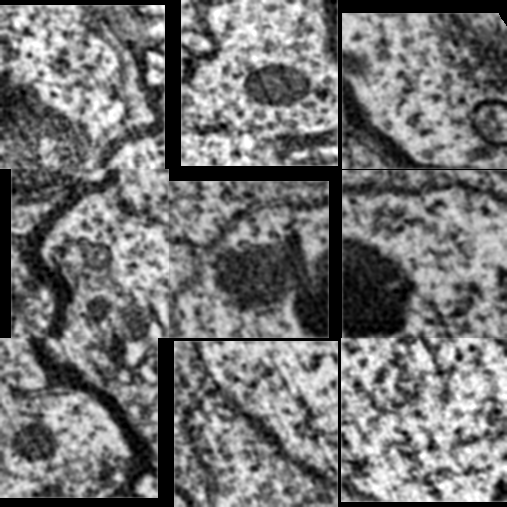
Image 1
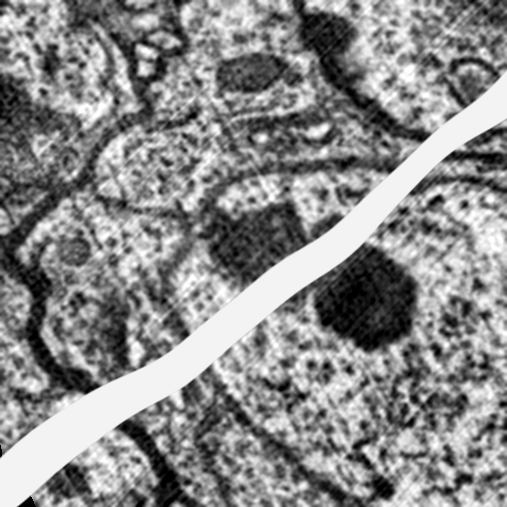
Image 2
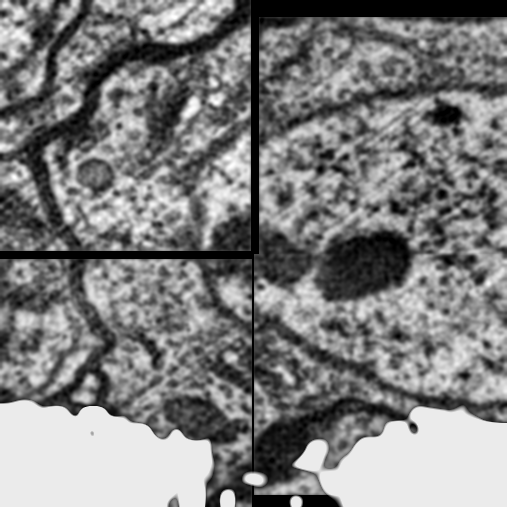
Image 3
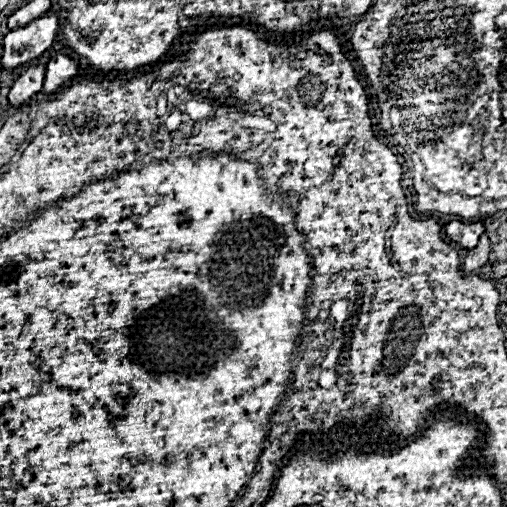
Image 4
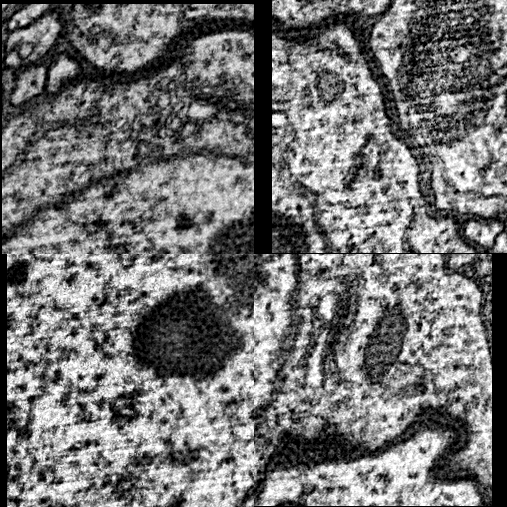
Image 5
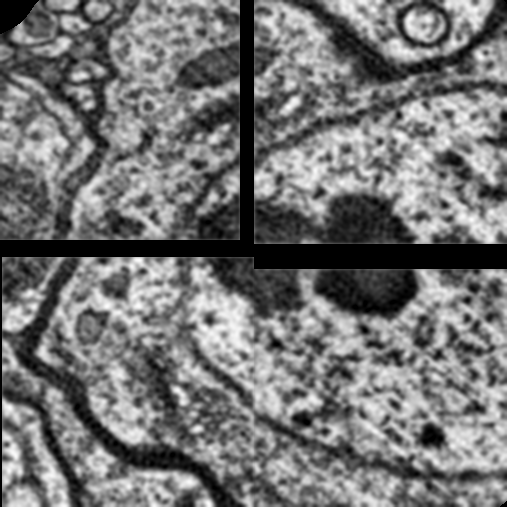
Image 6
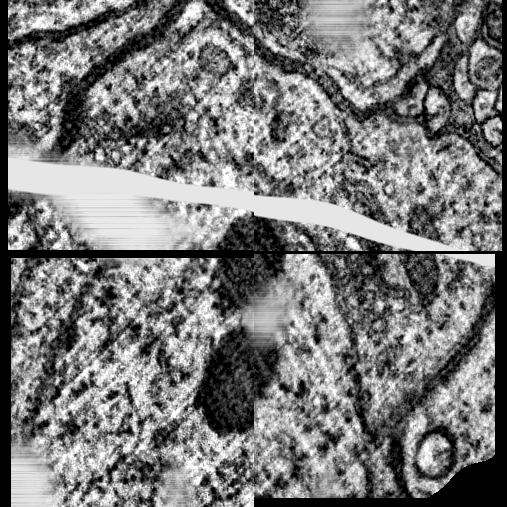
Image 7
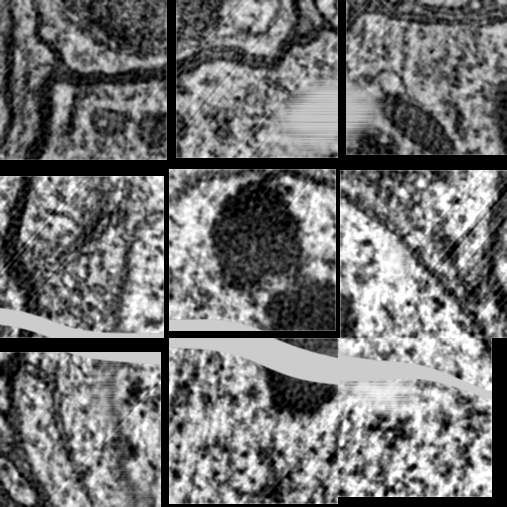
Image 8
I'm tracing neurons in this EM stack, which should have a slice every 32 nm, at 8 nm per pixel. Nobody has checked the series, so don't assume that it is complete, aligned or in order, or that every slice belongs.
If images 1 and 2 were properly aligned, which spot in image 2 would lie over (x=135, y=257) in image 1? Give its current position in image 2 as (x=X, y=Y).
(x=113, y=248)

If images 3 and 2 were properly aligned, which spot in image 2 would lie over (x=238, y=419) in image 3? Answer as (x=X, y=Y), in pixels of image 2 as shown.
(x=291, y=84)

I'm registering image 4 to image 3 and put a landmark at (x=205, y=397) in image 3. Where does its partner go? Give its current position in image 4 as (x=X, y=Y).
(x=383, y=321)

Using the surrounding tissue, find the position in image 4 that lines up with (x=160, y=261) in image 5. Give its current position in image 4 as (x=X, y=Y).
(x=153, y=262)

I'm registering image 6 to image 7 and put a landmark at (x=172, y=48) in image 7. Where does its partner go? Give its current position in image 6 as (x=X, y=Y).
(x=80, y=371)

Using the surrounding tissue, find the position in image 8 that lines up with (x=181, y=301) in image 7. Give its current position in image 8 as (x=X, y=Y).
(x=209, y=311)

